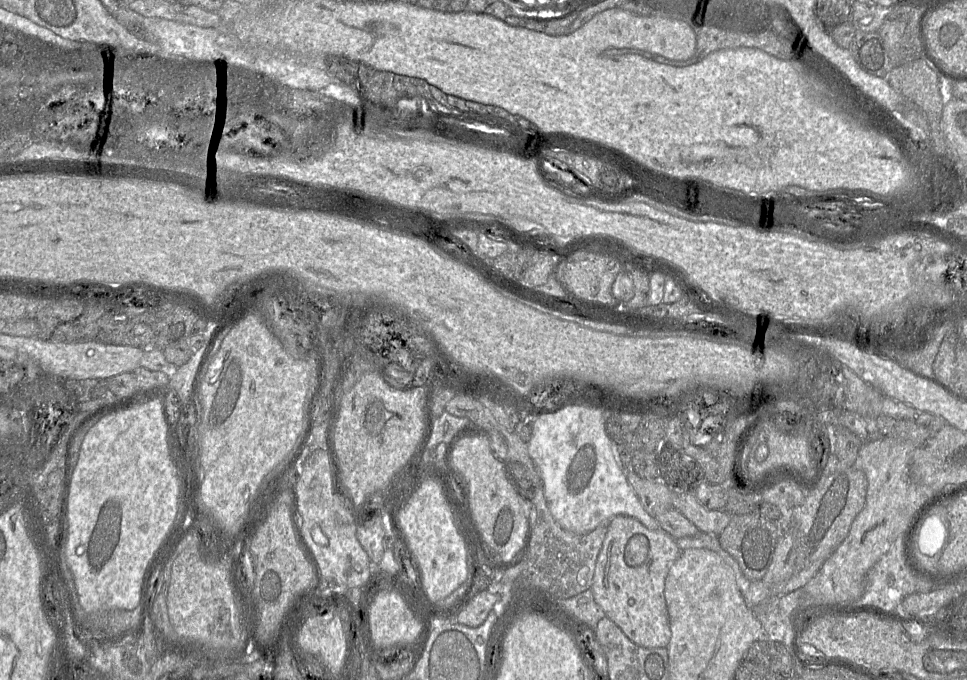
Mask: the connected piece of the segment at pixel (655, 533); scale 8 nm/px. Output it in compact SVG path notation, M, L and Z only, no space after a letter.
M617 515L608 523L597 557L591 589L596 603L623 633L645 648L667 648L671 639L665 580L682 550L664 530L650 530L639 520Z

